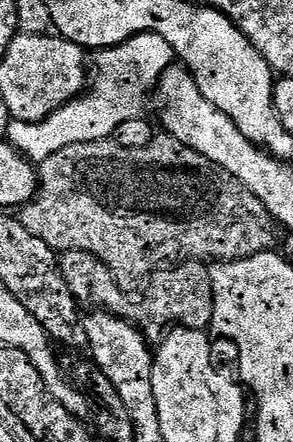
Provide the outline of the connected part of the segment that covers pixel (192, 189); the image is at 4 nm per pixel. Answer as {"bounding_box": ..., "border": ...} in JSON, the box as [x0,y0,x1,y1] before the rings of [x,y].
{"bounding_box":[18,135,277,287],"border":[[[167,135],[153,136],[146,147],[137,149],[118,147],[111,139],[105,139],[70,143],[62,147],[62,151],[54,151],[50,159],[39,162],[36,193],[19,210],[18,218],[30,235],[36,235],[52,249],[68,249],[89,258],[97,257],[121,287],[129,287],[144,276],[155,274],[159,265],[259,258],[275,243],[277,232],[266,207],[249,189],[178,139]]]}

